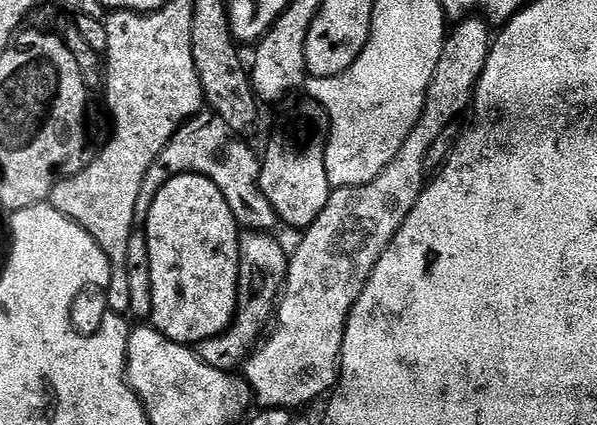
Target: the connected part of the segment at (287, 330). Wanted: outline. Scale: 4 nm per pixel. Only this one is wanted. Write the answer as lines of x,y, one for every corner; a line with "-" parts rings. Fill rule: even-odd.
468,17
458,20
450,28
447,40
443,43
441,61
437,61
437,69
427,90
427,100
421,117
413,133
405,137
405,145
397,149
397,158
389,161
389,165
385,165
385,169
381,169
381,173
371,183
334,188
329,197
329,205
325,205
321,217
317,217
317,221
313,221
313,225
302,232
303,244
289,255
287,283
283,286
283,294
277,304
273,326
241,368
242,378
251,387
254,402
260,408
296,409
295,407
303,407
314,399
322,400
334,391
339,382
339,358
343,352
343,334
349,313
361,297
377,261
383,256
393,237
397,237
401,225
405,225
405,217
409,217
413,205
417,205
421,197
428,178
425,157
429,153
429,145
433,145
433,141
441,137
441,132
456,122
455,118
466,107
468,110
472,106
475,89
479,86
479,78
485,69
492,42
493,31
486,19

